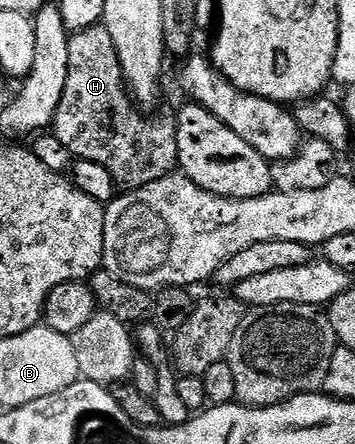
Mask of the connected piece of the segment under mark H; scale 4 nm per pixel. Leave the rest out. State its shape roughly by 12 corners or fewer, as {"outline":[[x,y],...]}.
{"outline":[[101,25],[68,41],[55,139],[123,189],[179,167]]}

